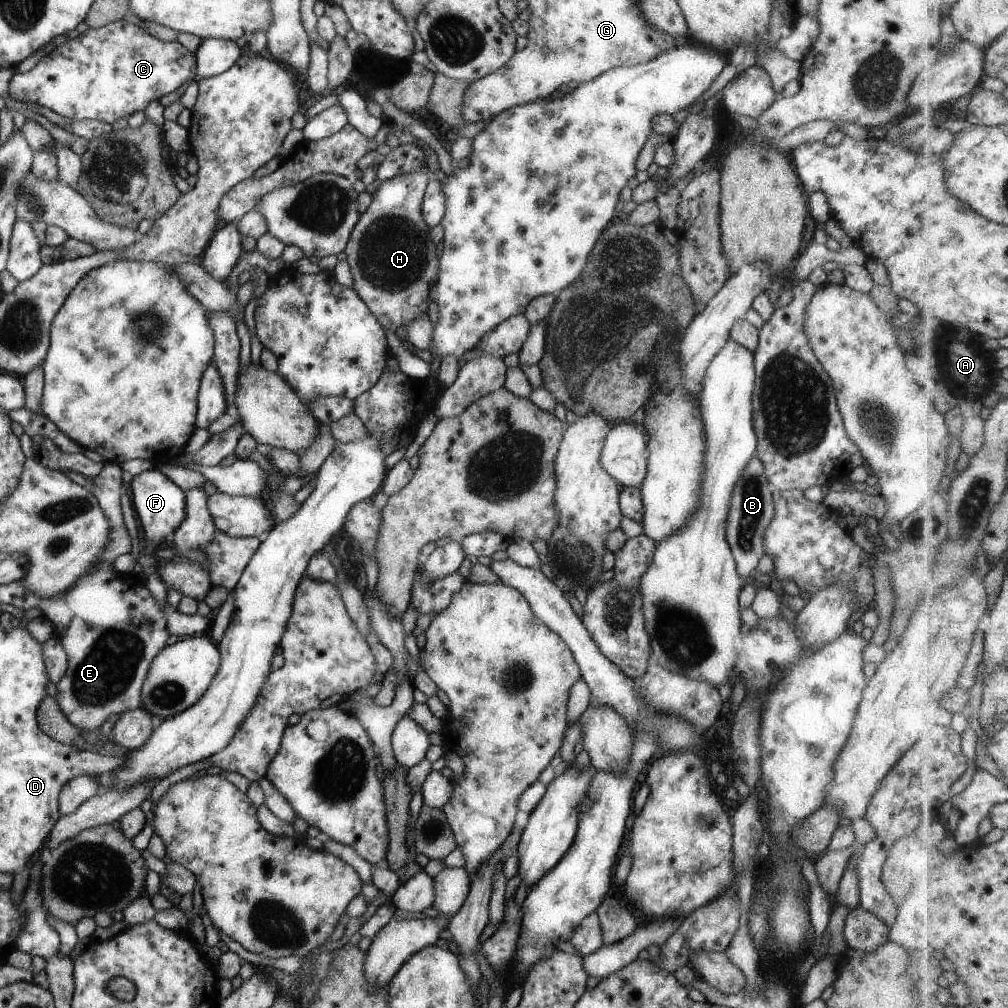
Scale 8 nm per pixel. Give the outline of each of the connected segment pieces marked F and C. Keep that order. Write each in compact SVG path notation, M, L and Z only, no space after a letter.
M155 467L132 476L130 488L135 520L144 532L143 541L155 547L172 534L184 517L184 492Z
M119 20L69 38L68 42L56 46L51 54L39 60L29 72L14 72L7 83L7 92L13 100L40 105L68 119L95 119L111 125L117 118L127 119L133 112L143 111L149 101L158 100L181 84L195 80L195 67L194 54L178 41L159 40L135 24Z

